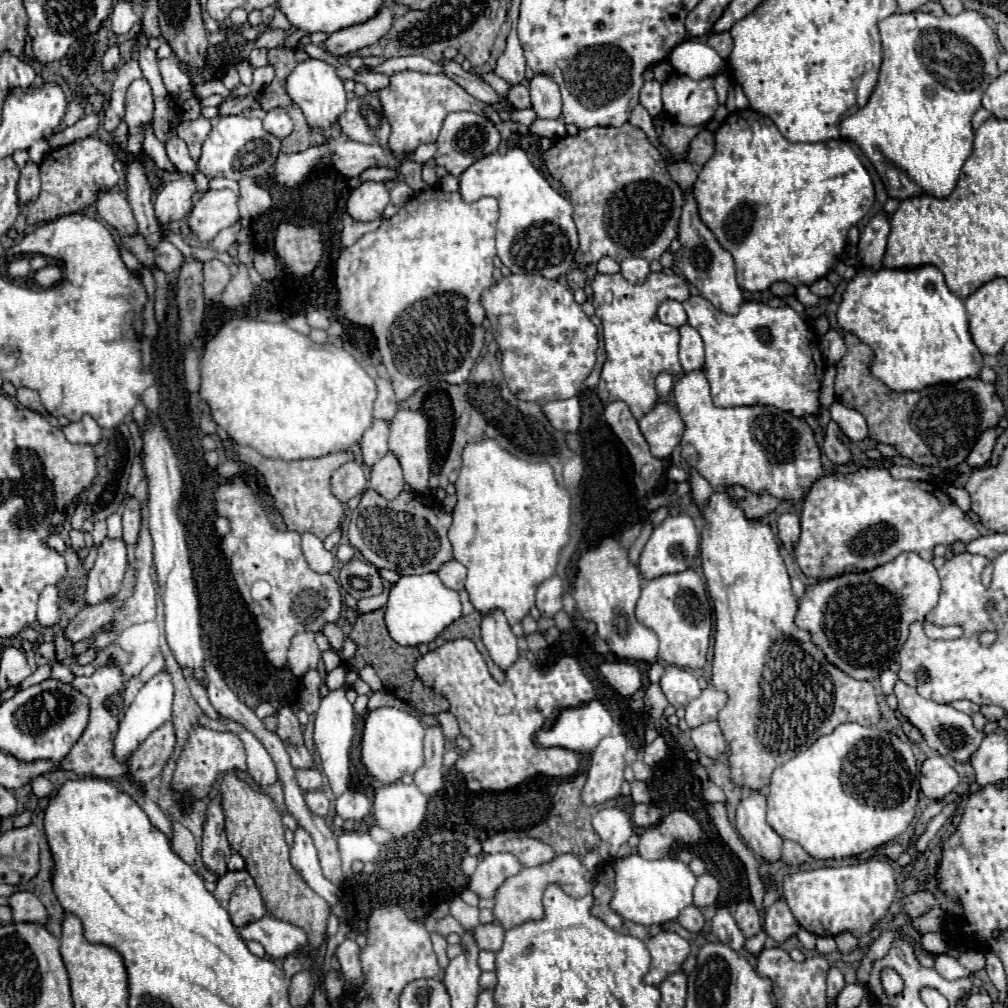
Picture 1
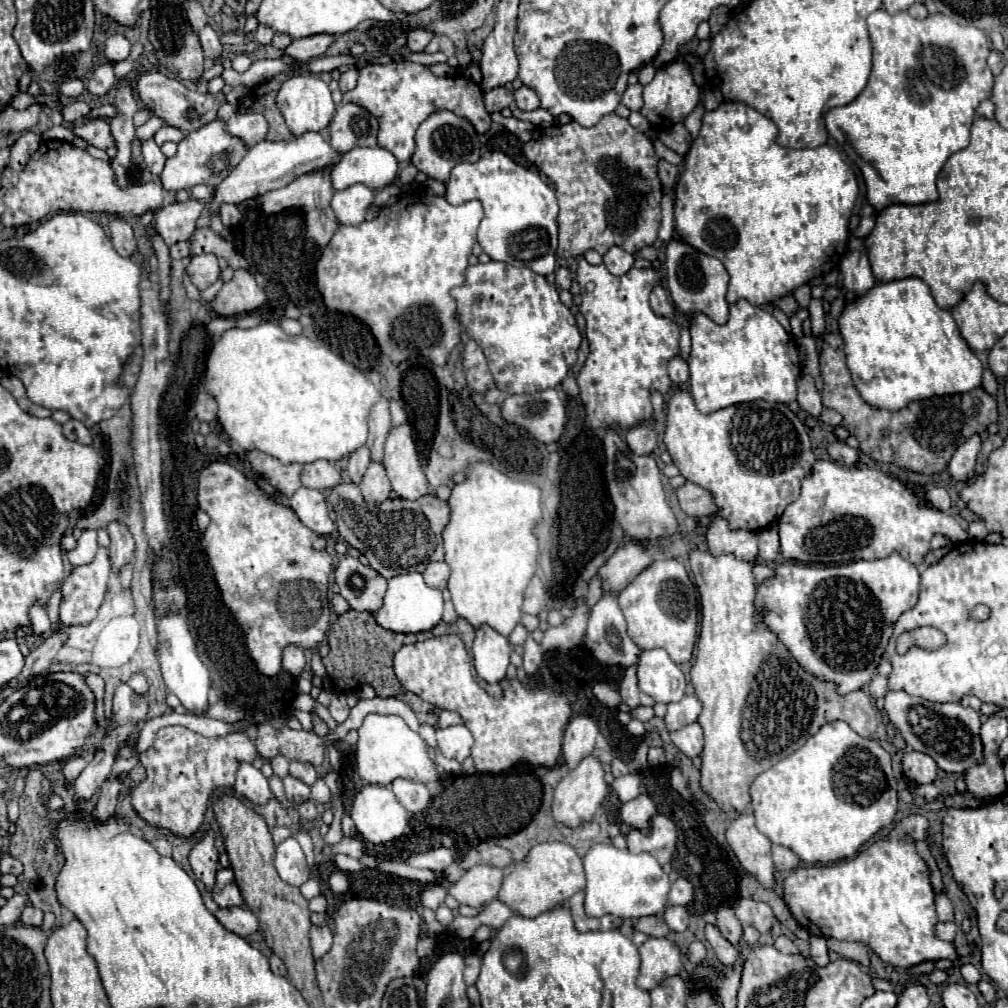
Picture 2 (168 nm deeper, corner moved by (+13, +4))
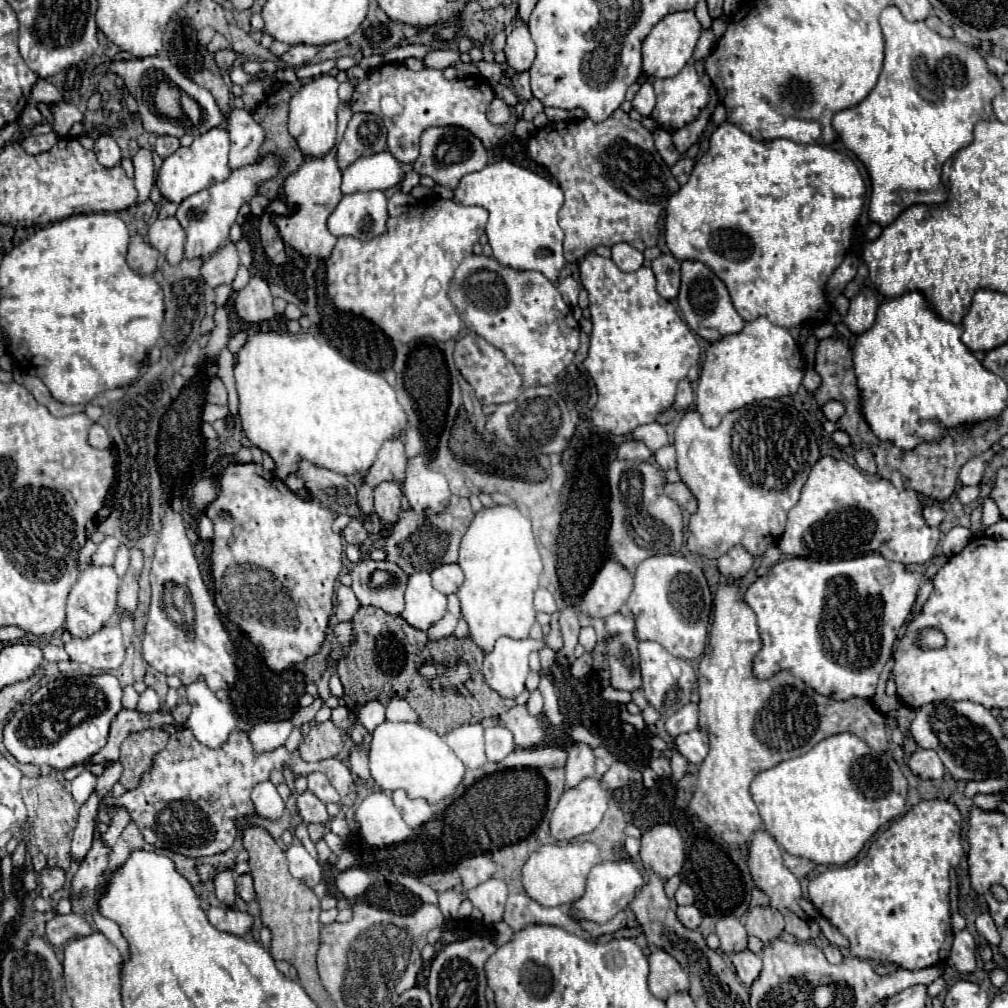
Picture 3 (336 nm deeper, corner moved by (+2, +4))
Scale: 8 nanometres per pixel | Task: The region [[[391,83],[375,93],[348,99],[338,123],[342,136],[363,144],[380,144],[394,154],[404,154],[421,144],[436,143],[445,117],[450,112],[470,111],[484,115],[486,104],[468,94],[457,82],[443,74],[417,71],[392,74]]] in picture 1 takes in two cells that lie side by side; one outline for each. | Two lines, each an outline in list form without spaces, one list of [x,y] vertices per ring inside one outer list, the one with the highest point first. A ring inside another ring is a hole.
[[[417,71],[392,74],[391,83],[378,90],[383,113],[391,128],[387,149],[394,154],[404,154],[421,144],[436,143],[445,117],[450,112],[470,111],[484,115],[486,104],[468,94],[457,82],[443,74],[427,74]]]
[[[377,93],[348,99],[346,110],[338,119],[342,136],[363,144],[388,147],[390,125]]]

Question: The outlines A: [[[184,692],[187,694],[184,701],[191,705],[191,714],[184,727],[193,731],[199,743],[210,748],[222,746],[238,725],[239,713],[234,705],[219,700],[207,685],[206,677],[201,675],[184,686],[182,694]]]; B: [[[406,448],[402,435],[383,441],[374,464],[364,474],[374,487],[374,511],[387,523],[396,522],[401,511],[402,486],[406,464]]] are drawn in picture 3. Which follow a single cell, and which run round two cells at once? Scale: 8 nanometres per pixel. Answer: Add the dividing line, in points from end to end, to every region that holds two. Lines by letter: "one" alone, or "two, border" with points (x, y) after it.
A: one
B: two, border (400, 485), (393, 480), (383, 480), (374, 487)

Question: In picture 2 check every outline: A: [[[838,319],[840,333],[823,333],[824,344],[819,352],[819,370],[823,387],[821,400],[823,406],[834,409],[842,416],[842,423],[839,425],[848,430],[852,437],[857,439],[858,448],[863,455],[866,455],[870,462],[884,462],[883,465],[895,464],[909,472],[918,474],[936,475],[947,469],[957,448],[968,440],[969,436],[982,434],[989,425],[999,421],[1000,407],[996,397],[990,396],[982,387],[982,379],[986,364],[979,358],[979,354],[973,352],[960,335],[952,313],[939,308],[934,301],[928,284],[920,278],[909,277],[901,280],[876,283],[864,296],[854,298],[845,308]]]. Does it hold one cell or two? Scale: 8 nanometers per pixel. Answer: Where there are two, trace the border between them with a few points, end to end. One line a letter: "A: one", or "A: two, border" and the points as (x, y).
A: two, border (840, 333), (851, 382), (859, 395), (876, 408), (897, 411), (912, 400), (980, 388)

